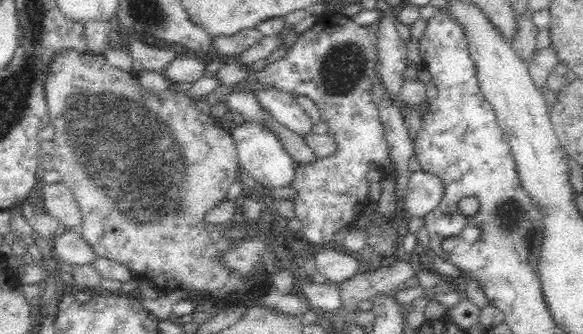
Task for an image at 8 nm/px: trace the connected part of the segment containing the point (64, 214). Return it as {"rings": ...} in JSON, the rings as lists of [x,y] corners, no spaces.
{"rings":[[[65,182],[40,184],[44,207],[61,224],[62,228],[78,229],[83,214]]]}

